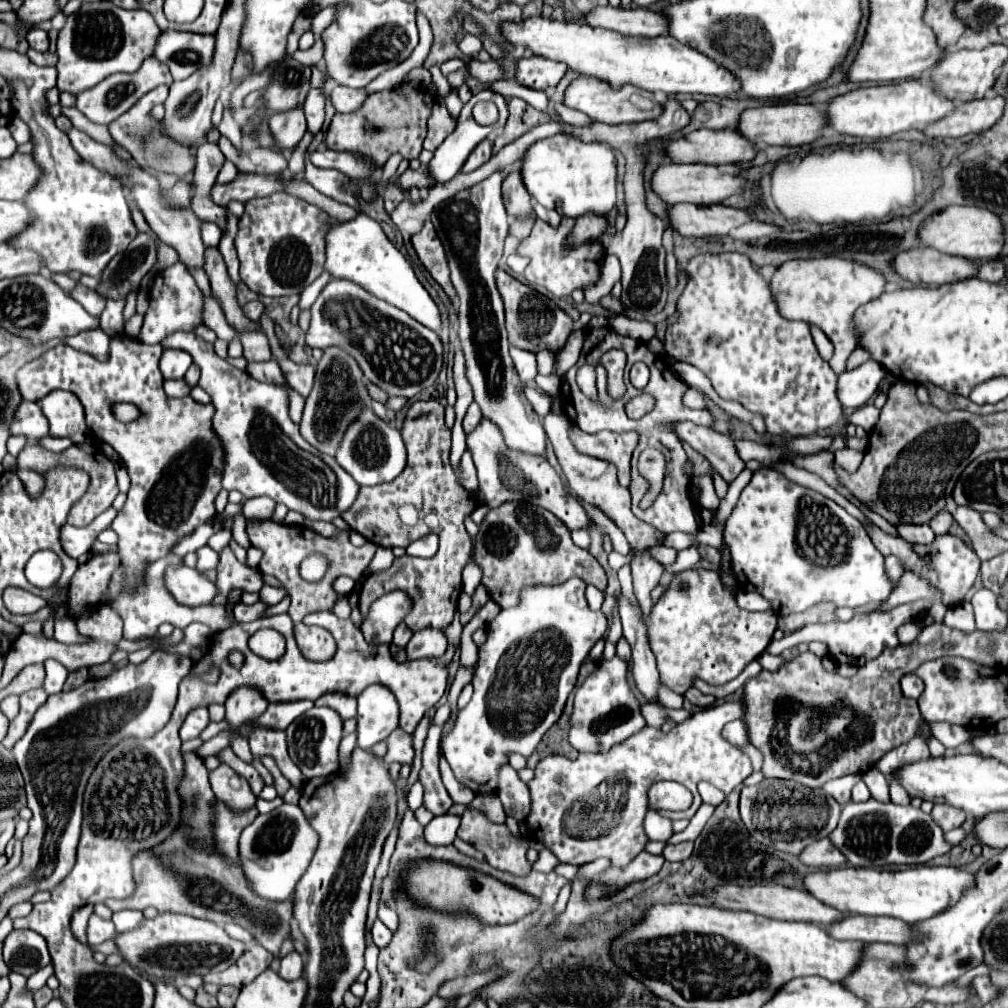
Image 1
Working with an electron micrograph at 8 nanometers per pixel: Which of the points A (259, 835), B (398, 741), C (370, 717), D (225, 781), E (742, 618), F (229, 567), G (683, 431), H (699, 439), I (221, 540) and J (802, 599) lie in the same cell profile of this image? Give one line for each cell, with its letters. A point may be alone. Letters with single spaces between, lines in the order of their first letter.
A
B
C
D
E
F
G H
I
J

